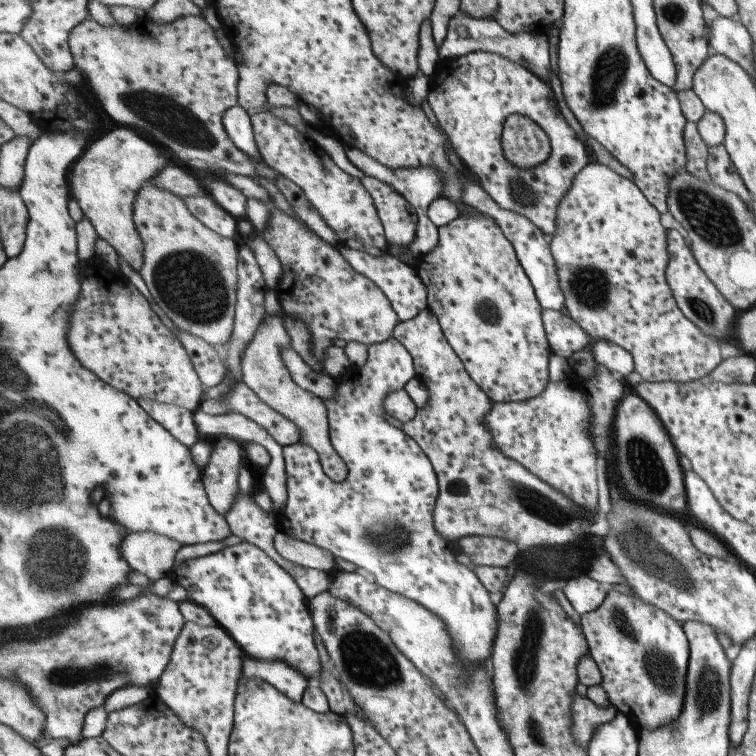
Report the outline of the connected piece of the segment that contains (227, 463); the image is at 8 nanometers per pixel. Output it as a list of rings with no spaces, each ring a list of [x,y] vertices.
[[[223,436],[214,444],[214,455],[203,471],[204,485],[213,508],[227,516],[241,492],[239,476],[246,445],[229,436]]]

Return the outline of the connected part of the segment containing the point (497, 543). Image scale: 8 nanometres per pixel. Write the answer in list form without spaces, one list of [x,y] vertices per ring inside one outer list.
[[[467,536],[458,540],[464,554],[476,565],[506,567],[519,556],[518,544],[499,537]]]

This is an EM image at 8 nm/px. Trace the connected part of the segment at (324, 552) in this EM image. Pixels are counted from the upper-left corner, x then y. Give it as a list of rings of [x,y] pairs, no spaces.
[[[279,531],[274,535],[274,547],[281,556],[302,567],[330,574],[336,570],[335,556],[327,548],[309,544]]]

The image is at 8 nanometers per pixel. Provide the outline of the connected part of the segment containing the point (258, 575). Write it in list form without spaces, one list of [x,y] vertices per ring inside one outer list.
[[[244,540],[221,552],[189,560],[181,568],[174,568],[172,576],[187,591],[188,597],[206,608],[244,650],[245,678],[249,680],[261,678],[269,681],[291,700],[302,702],[311,679],[321,676],[323,664],[321,664],[319,648],[313,642],[315,625],[314,617],[310,613],[309,598],[302,592],[302,588],[295,582],[291,573],[259,546]]]

